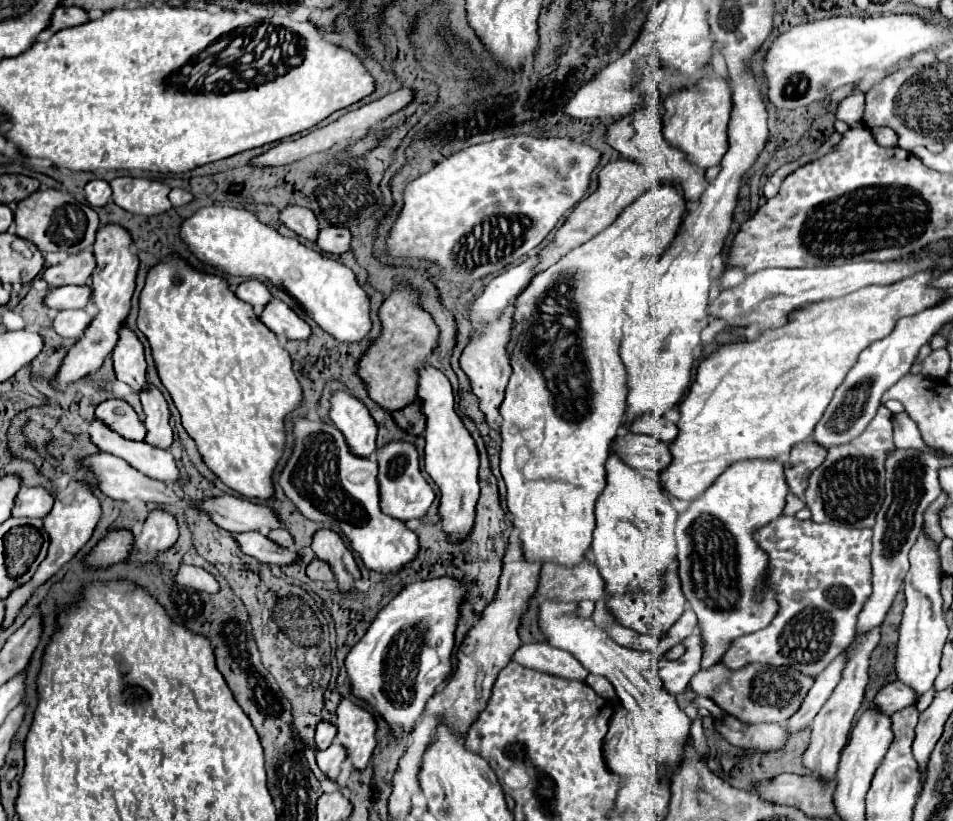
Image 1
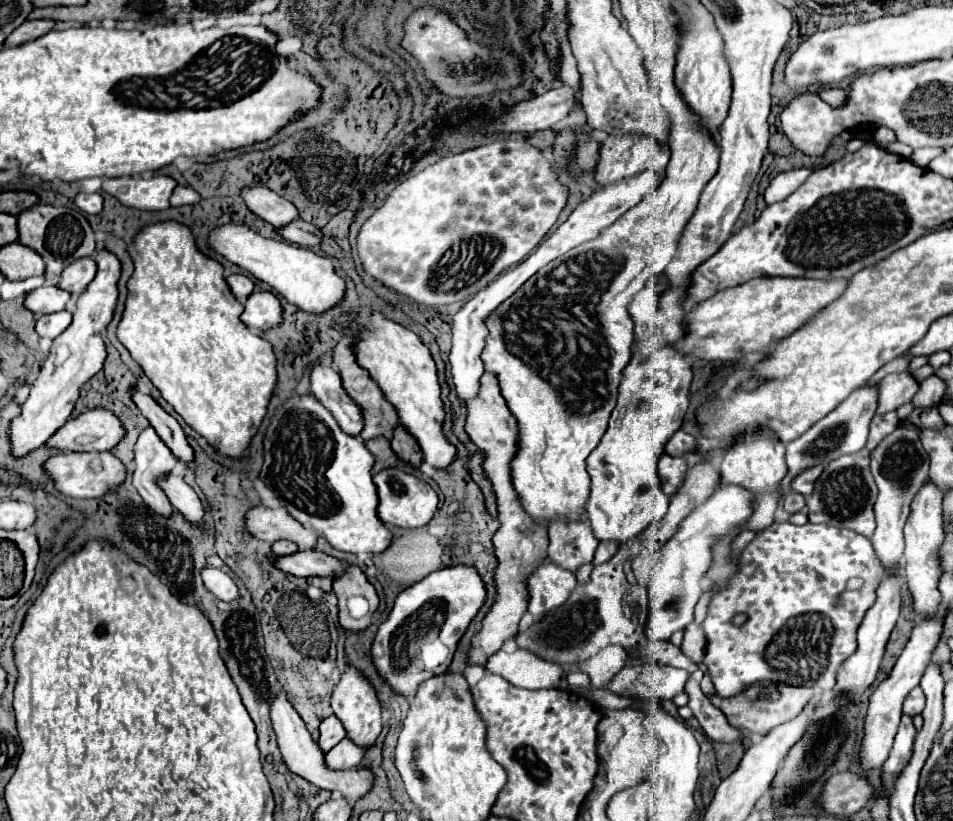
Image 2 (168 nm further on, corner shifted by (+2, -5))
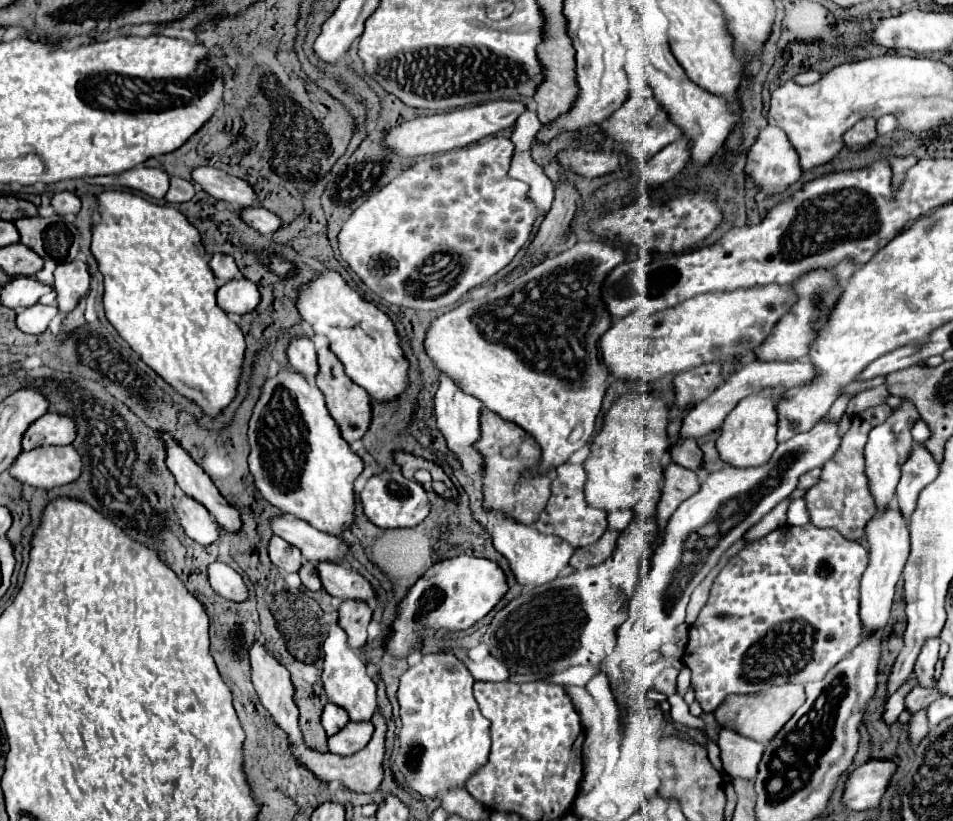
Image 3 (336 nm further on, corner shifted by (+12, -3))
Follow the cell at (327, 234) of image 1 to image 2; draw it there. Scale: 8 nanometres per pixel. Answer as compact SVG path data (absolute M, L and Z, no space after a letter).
M302 219L298 221L292 221L290 225L278 229L278 233L290 241L290 243L296 243L300 247L308 247L308 249L320 249L320 243L324 239L322 231L316 229L312 223L306 223Z

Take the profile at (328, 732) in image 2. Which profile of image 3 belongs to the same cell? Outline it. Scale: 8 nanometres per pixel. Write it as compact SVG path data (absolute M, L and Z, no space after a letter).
M328 703L328 705L324 707L324 713L322 713L322 725L324 725L328 737L334 735L334 733L338 733L338 729L342 729L348 721L350 721L350 717L346 717L346 709L342 709L340 705Z

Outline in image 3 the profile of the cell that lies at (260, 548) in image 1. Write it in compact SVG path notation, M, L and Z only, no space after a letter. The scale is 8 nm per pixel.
M318 563L318 573L324 589L338 599L362 599L372 603L378 595L374 587L356 571L342 567L340 563Z

